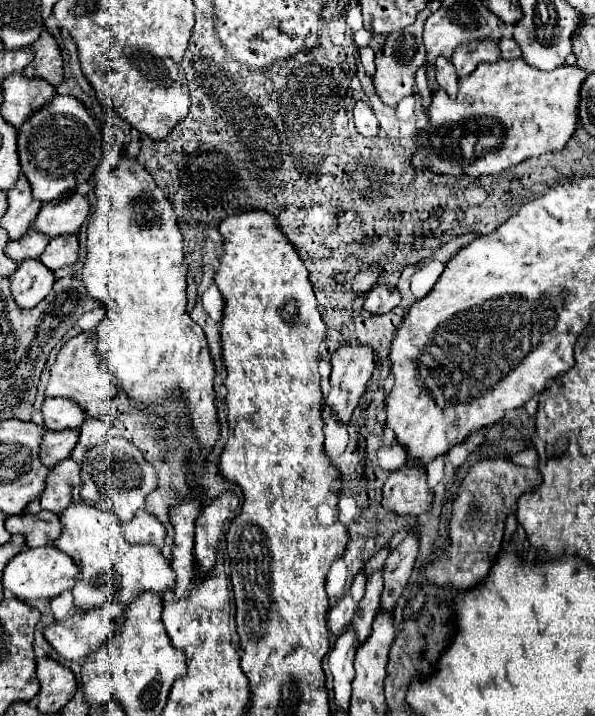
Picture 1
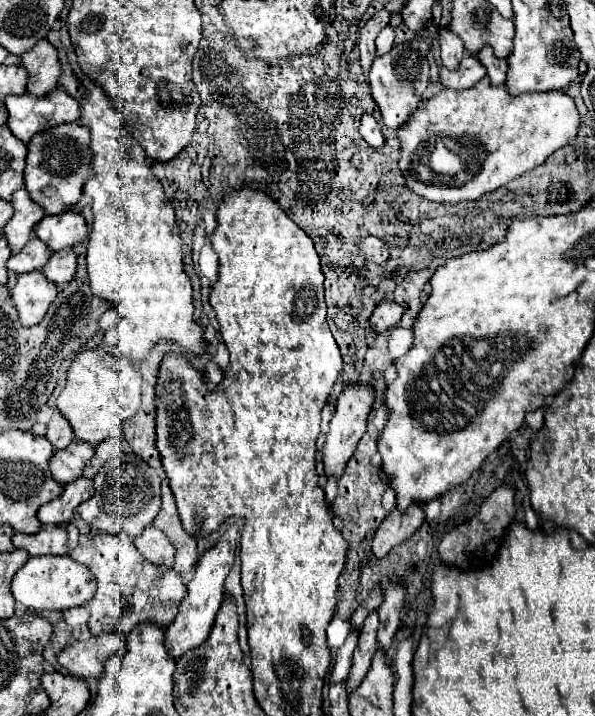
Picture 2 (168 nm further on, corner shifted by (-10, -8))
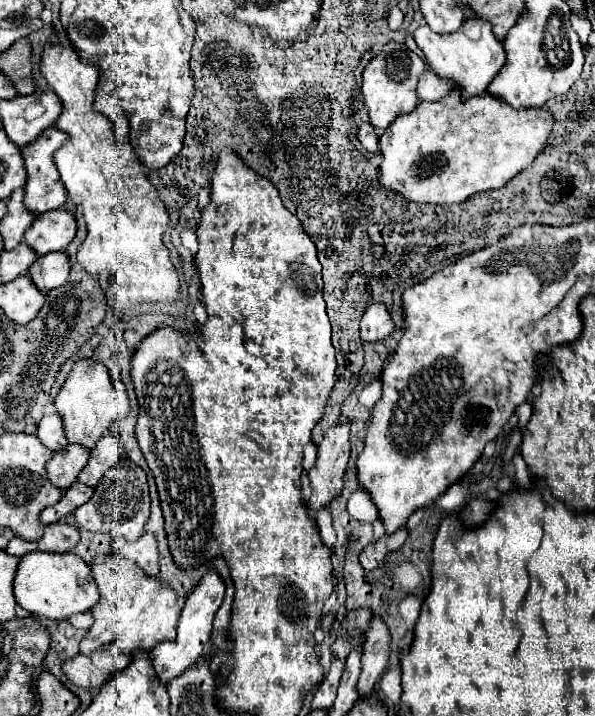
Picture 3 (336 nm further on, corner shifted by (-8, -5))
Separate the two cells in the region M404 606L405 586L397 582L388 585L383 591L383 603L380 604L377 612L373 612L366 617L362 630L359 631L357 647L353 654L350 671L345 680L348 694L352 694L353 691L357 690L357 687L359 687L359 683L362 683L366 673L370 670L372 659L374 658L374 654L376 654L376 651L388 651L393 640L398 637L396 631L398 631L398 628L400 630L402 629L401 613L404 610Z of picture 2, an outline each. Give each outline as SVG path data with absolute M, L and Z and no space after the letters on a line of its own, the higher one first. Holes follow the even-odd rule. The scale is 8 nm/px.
M399 583L388 585L383 591L383 603L377 609L379 626L377 643L379 650L386 652L394 639L398 637L396 631L402 629L402 611L405 606L405 586Z
M373 612L366 617L362 630L359 631L357 647L353 654L350 671L345 680L348 694L352 694L359 687L359 683L362 683L366 673L370 670L374 654L379 650L377 643L378 626L378 614Z

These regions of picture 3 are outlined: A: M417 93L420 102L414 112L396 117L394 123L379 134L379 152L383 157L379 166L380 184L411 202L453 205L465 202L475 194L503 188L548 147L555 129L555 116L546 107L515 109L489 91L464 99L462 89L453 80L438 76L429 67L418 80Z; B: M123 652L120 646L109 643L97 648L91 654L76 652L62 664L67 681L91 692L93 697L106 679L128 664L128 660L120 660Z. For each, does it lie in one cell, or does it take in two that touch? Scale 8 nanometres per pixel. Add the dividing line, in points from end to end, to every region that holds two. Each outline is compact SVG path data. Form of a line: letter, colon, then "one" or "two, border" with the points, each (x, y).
A: two, border (456, 86), (437, 100), (422, 100), (420, 102)
B: one

